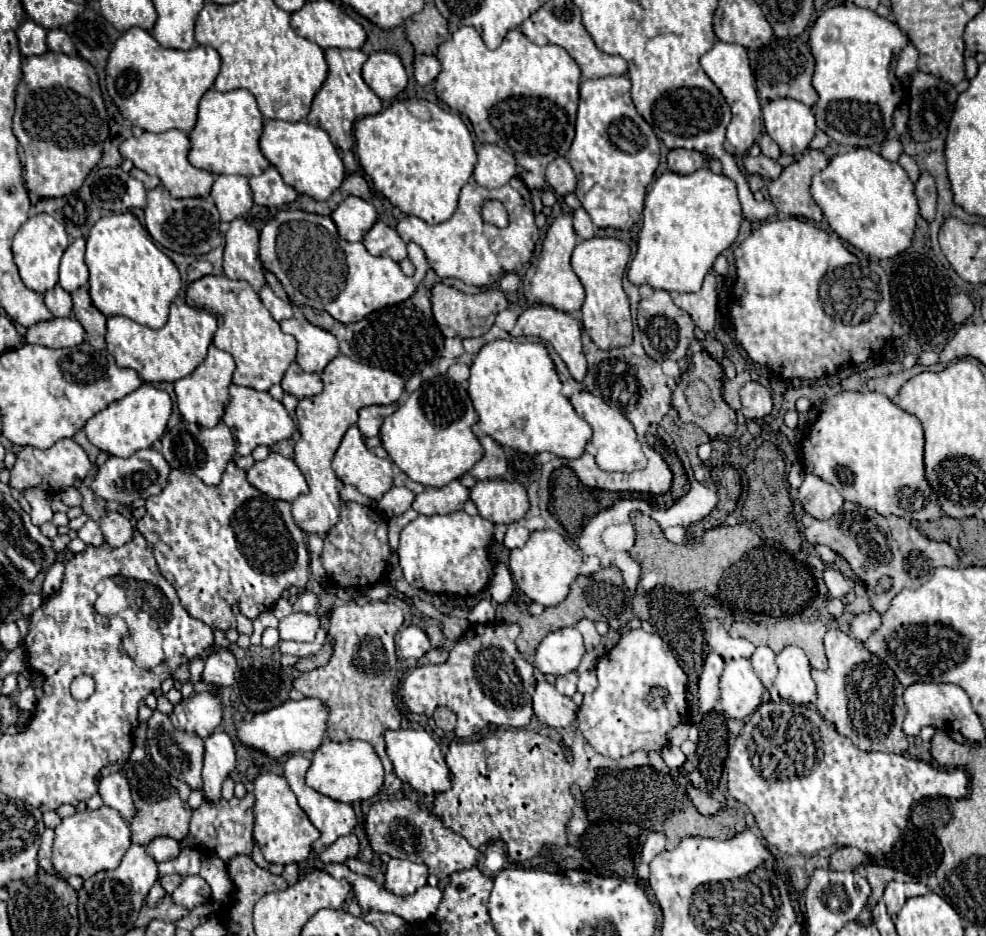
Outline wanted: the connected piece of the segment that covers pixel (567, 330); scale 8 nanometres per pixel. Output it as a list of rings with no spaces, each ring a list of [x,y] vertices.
[[[534,306],[534,308],[526,308],[520,316],[518,316],[518,322],[514,326],[514,330],[510,330],[510,336],[518,338],[518,336],[538,336],[546,342],[550,342],[554,346],[554,350],[560,354],[560,358],[564,360],[568,372],[572,374],[572,378],[576,382],[582,382],[584,376],[586,376],[586,358],[584,358],[584,352],[582,352],[582,330],[580,330],[580,322],[568,314],[568,312],[560,312],[552,306]]]

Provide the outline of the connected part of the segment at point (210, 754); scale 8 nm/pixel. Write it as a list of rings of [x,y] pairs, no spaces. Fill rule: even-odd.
[[[216,730],[204,740],[204,794],[206,800],[220,800],[222,780],[234,770],[234,744],[224,730]]]

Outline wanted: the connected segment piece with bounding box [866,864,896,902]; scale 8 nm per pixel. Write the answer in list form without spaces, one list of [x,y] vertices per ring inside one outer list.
[[[868,864],[868,866],[866,866],[866,878],[868,878],[870,886],[872,886],[872,900],[874,900],[874,902],[882,898],[882,892],[884,892],[886,884],[888,884],[890,880],[894,880],[894,874],[896,874],[896,870],[878,868],[878,866],[874,866],[874,864]]]

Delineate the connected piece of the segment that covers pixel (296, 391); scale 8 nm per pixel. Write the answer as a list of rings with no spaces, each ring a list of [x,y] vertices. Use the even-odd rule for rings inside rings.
[[[296,362],[290,364],[290,368],[286,370],[284,378],[282,378],[282,388],[284,392],[296,396],[298,400],[306,398],[306,396],[316,396],[322,390],[322,380],[320,374],[308,374],[302,372],[300,366]]]

